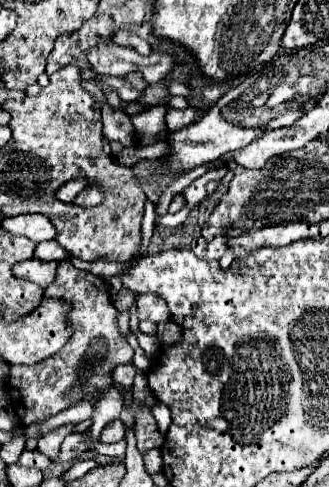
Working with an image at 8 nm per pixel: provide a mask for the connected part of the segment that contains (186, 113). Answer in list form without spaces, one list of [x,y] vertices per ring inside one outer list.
[[[187,108],[187,110],[169,110],[167,112],[167,128],[173,132],[173,130],[179,130],[183,126],[189,126],[197,120],[197,116],[203,116],[205,112],[203,110],[195,110],[195,108]]]

